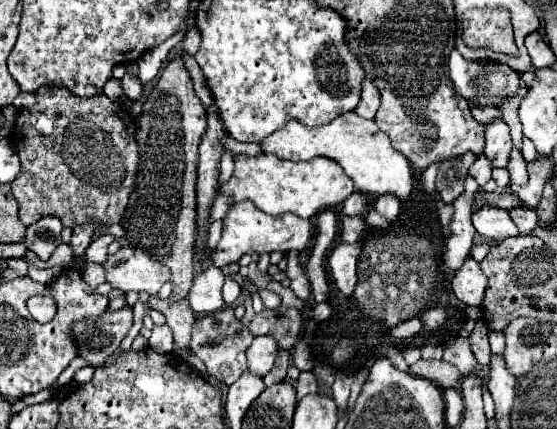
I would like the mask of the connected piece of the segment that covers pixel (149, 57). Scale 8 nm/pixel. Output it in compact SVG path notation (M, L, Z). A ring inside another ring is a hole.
M182 26L172 38L168 38L166 42L158 44L156 48L152 48L152 50L144 52L144 56L140 56L140 60L138 60L138 66L140 66L140 74L138 74L138 78L140 78L142 84L148 84L148 82L158 74L160 66L166 62L168 52L170 52L170 50L184 38L184 34L186 34L186 30L184 30L184 26Z

